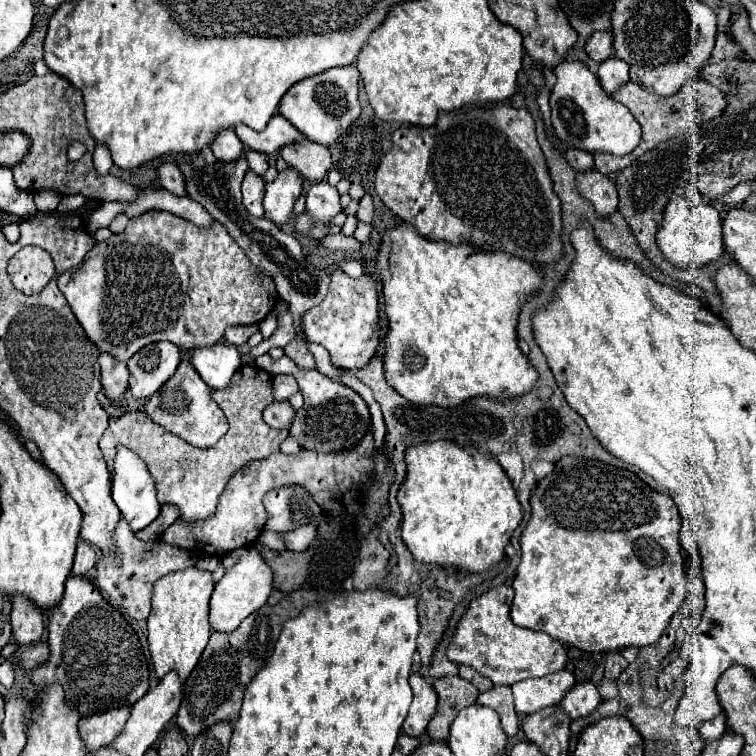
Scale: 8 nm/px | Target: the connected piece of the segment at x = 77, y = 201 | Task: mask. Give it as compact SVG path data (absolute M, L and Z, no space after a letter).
M74 194L74 196L62 196L62 200L60 200L60 204L58 204L58 210L60 212L76 212L80 206L84 206L86 204L86 196L82 196L82 194Z

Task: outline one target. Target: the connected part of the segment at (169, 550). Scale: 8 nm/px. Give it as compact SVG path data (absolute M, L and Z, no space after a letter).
M126 520L118 522L118 528L114 532L114 540L118 544L120 560L114 560L112 556L100 556L98 562L98 576L94 584L102 590L106 598L126 608L126 612L134 620L146 620L150 614L150 598L154 590L154 582L166 576L168 572L180 572L196 564L196 556L192 552L186 552L184 548L170 546L164 540L150 540L142 542L134 536L134 532L128 528Z

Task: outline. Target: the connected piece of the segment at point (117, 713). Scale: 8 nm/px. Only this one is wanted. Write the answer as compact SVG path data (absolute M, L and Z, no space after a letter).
M130 706L92 712L90 716L84 716L80 720L80 736L90 750L98 750L106 746L106 742L114 740L114 736L118 736L128 716L130 716Z

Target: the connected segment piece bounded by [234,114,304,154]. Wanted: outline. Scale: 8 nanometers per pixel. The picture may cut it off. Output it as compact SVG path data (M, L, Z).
M276 114L274 118L270 118L266 128L260 132L256 132L248 126L240 126L240 124L234 130L248 148L264 152L264 154L274 154L274 152L278 152L278 148L282 148L282 144L298 142L304 138L282 114Z

